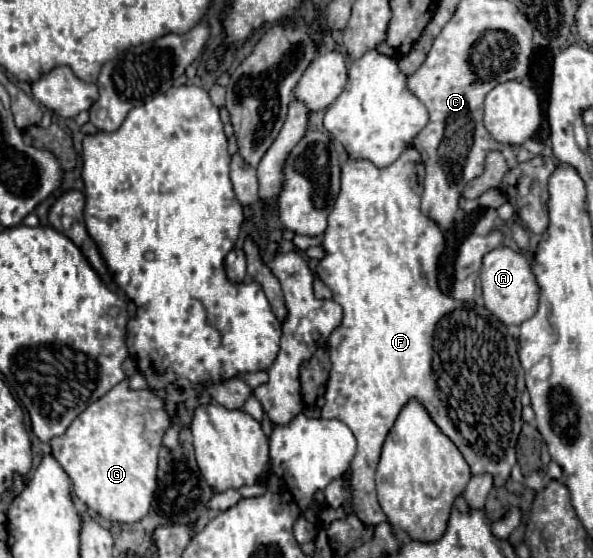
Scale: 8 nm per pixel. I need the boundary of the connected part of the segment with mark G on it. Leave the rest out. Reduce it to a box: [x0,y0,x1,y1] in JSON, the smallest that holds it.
[50,379,170,523]

